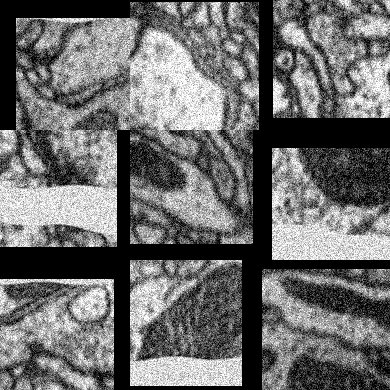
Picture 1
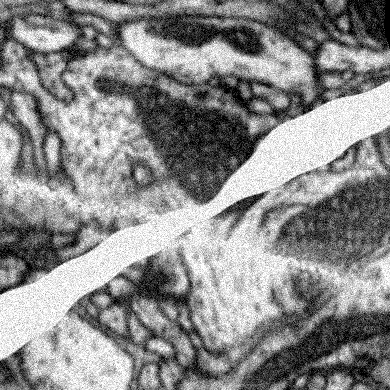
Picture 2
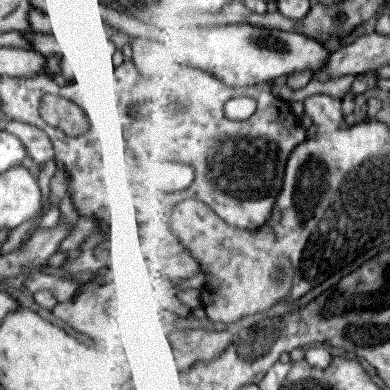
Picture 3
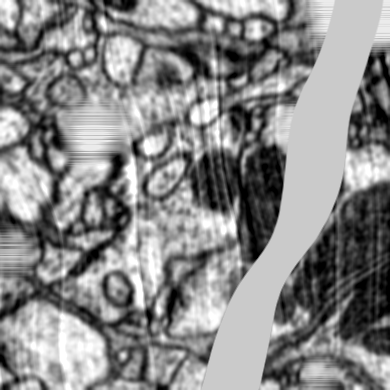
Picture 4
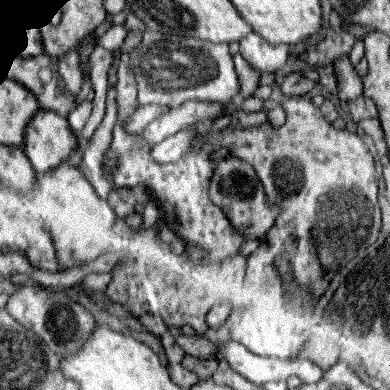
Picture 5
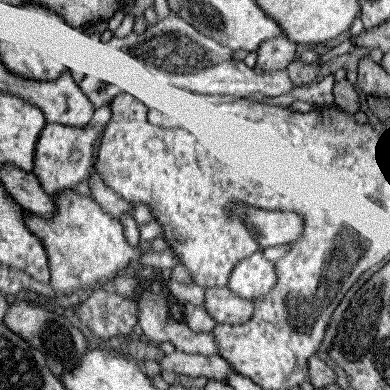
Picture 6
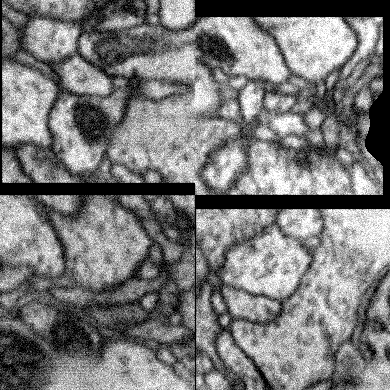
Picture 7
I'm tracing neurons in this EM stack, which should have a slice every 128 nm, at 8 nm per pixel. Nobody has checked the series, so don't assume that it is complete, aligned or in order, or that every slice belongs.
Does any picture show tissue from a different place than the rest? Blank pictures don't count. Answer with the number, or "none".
none

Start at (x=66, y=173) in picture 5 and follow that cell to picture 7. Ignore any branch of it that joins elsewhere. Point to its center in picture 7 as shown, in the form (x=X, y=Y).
(x=105, y=246)

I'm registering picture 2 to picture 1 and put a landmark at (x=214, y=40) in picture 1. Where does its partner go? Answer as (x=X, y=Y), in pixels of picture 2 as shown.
(x=105, y=304)

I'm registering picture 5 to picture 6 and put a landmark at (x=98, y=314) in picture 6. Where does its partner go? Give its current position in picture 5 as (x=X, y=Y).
(x=114, y=303)

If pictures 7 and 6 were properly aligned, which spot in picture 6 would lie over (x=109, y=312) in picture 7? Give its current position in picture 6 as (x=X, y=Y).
(x=100, y=328)

